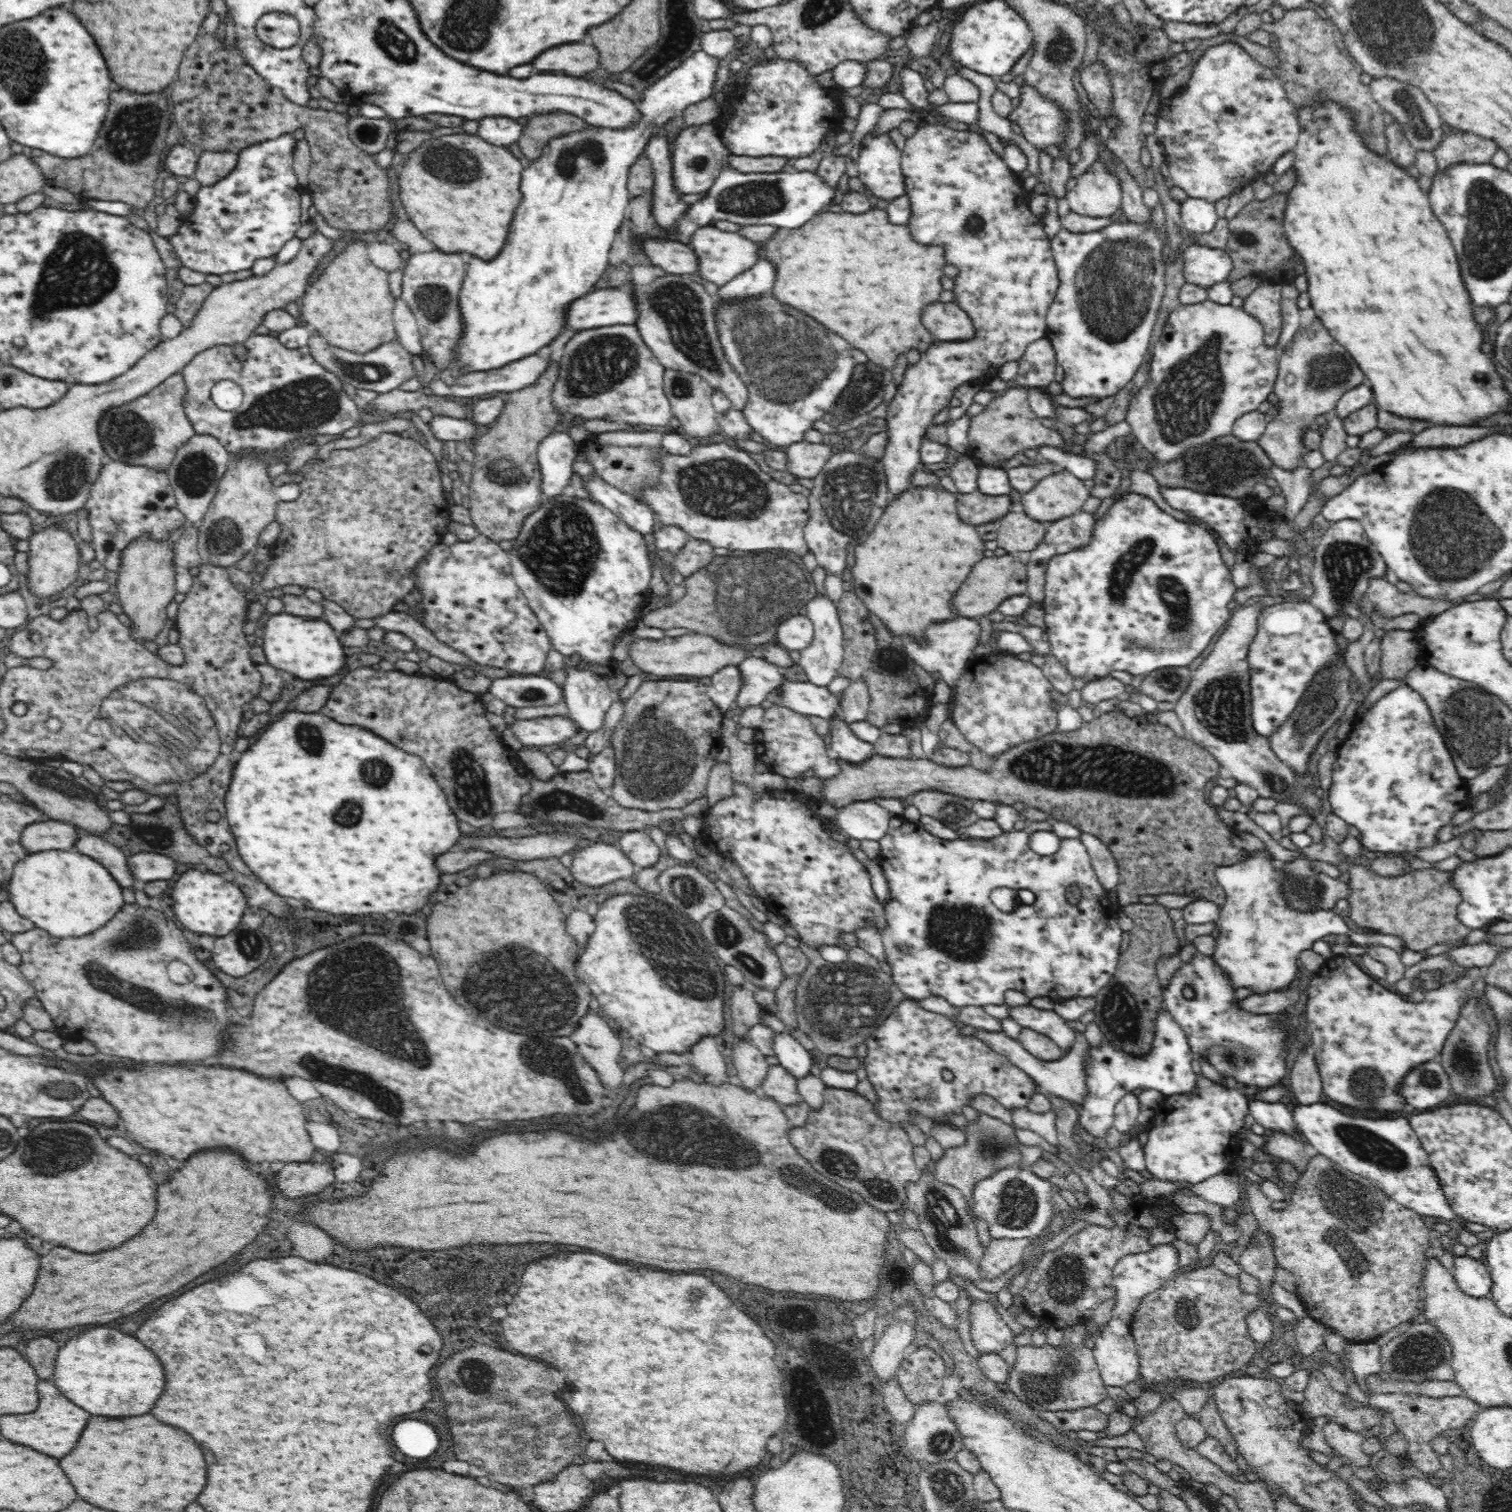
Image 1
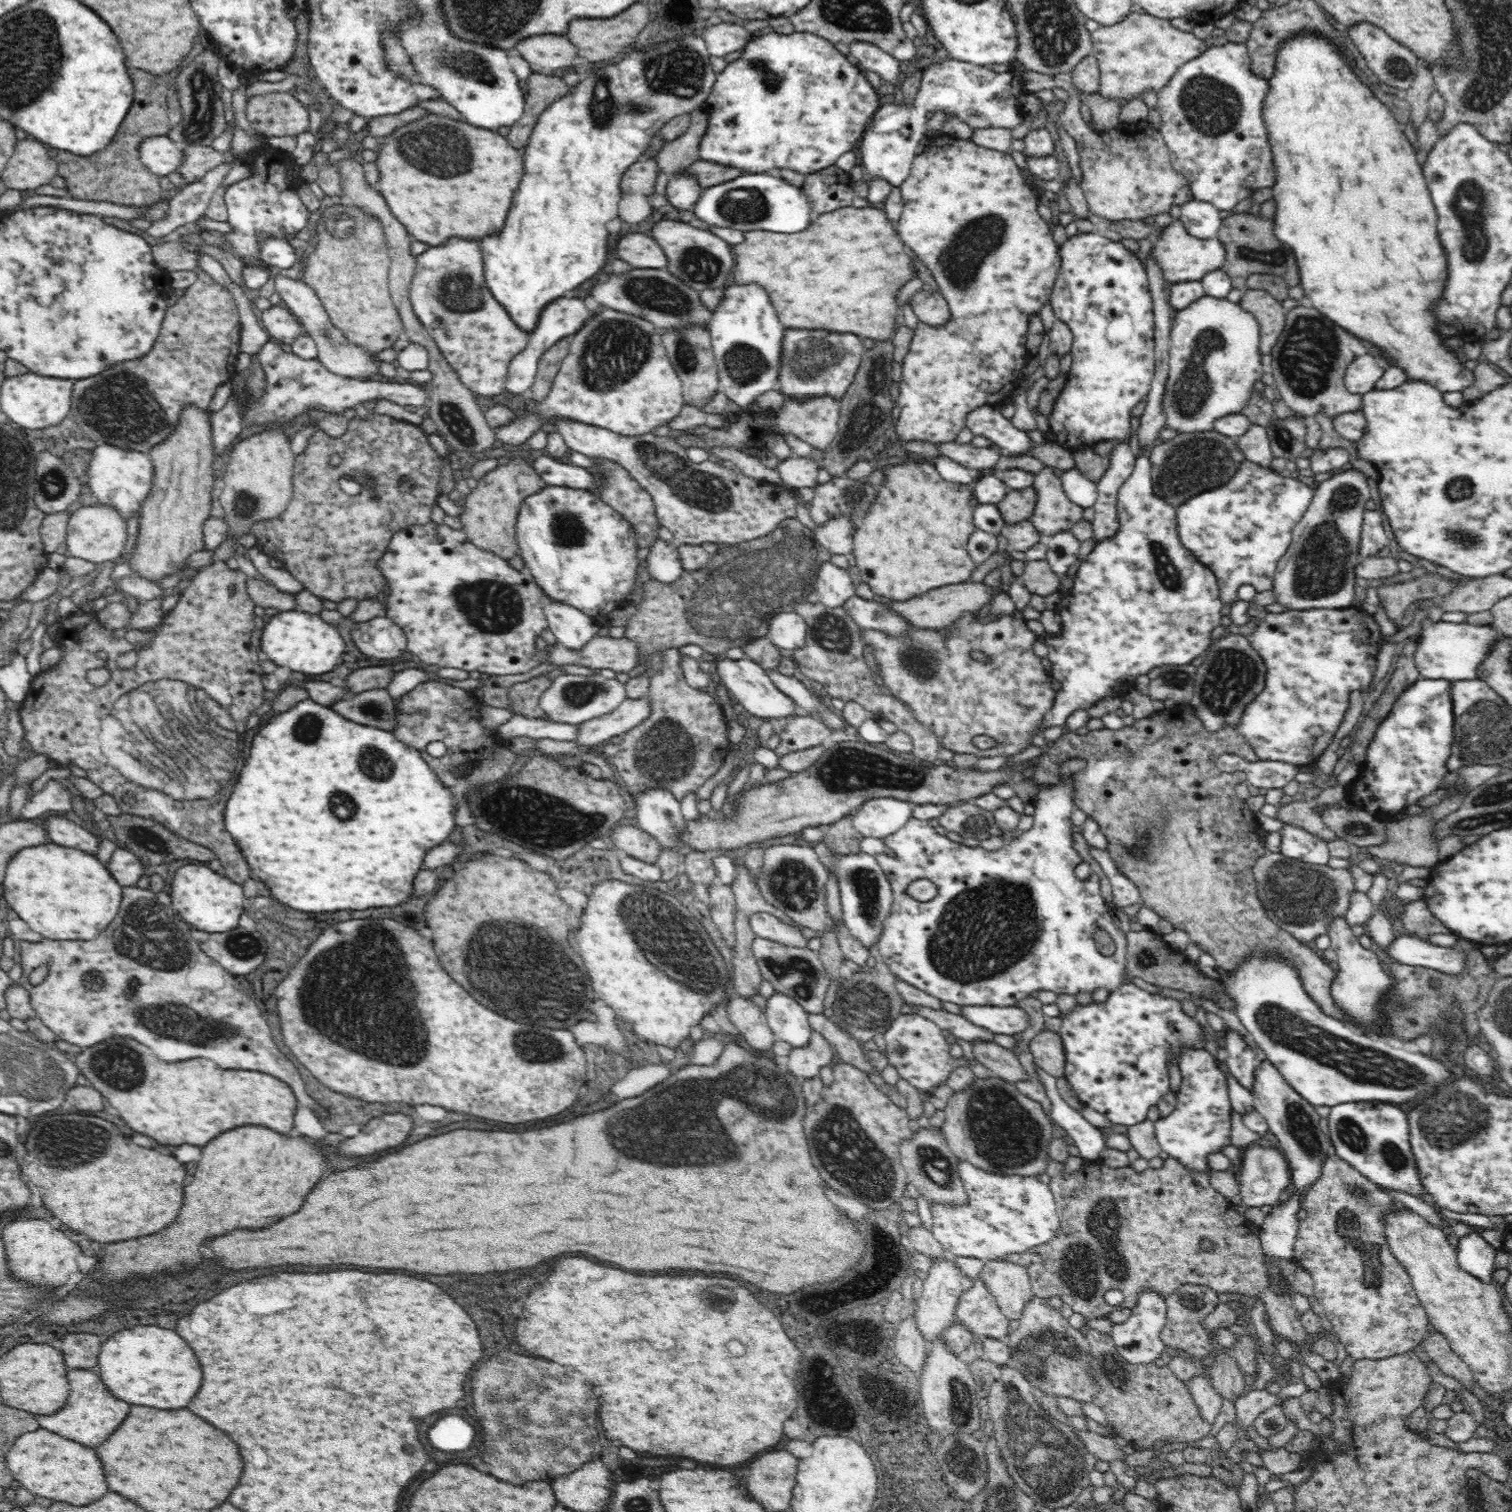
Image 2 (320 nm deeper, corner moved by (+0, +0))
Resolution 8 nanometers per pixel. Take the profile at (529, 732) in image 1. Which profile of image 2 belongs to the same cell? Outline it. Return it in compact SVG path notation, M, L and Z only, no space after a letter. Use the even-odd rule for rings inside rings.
M627 698L624 702L620 702L618 708L612 712L578 724L580 732L578 732L578 738L574 742L589 747L602 744L605 740L609 741L612 736L626 734L631 727L642 722L648 713L647 698Z

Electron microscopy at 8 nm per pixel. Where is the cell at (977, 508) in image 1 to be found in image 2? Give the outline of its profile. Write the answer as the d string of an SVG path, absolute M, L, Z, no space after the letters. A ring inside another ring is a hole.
M1026 487L1020 490L1011 489L1002 498L996 507L1004 522L1013 525L1017 522L1028 521L1034 510L1035 492L1034 487Z

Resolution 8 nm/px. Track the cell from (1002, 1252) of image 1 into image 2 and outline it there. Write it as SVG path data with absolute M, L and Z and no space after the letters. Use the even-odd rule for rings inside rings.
M992 1259L985 1261L979 1276L1009 1320L1019 1320L1026 1303L1034 1300L1028 1269L1024 1265Z

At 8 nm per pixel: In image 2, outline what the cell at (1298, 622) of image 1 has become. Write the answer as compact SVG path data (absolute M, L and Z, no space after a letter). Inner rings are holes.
M1362 608L1288 610L1280 614L1266 614L1256 630L1248 635L1250 646L1258 651L1266 664L1265 686L1246 705L1236 729L1244 736L1262 760L1312 765L1338 732L1346 710L1352 704L1350 693L1360 690L1360 696L1374 680L1383 634L1374 617Z

